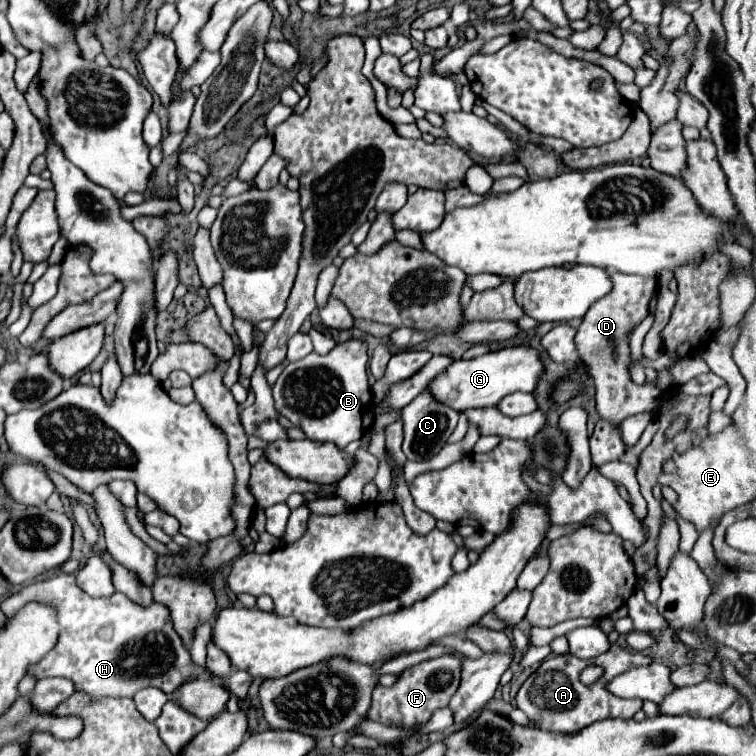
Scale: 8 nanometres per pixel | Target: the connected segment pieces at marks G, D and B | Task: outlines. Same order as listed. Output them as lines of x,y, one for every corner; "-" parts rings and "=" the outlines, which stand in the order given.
509,346
495,352
487,352
469,360
455,360
431,382
431,392
443,404
463,412
467,408
497,406
497,402
511,392
533,392
543,376
543,362
539,352
531,346
=
609,272
609,276
613,280
613,290
589,308
589,312
585,314
585,318
577,330
575,344
577,344
581,360
585,360
585,364
591,370
593,386
597,390
595,408
597,408
601,420
619,428
627,416
655,408
661,398
661,392
657,388
645,388
645,386
633,384
629,378
629,368
627,368
629,334
649,314
649,300
657,288
657,282
653,278
627,276
627,274
619,274
619,272
=
361,338
337,342
325,356
317,352
307,354
305,358
291,362
275,382
275,408
281,416
303,428
311,440
333,442
339,448
345,448
349,442
359,440
367,430
371,430
375,420
375,402
367,380
367,362
367,342

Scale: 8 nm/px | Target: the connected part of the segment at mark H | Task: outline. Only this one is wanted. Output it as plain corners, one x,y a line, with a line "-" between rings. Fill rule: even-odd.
59,574
41,582
23,586
11,594
1,610
13,618
25,604
37,600
49,604
57,612
59,640
55,648
41,658
41,662
27,668
35,680
41,678
67,678
75,684
77,692
87,694
91,700
99,698
133,698
143,688
159,688
171,696
181,684
201,676
205,670
193,664
189,650
177,636
169,610
153,602
149,608
133,604
125,594
115,592
109,598
91,598
75,582
75,574

